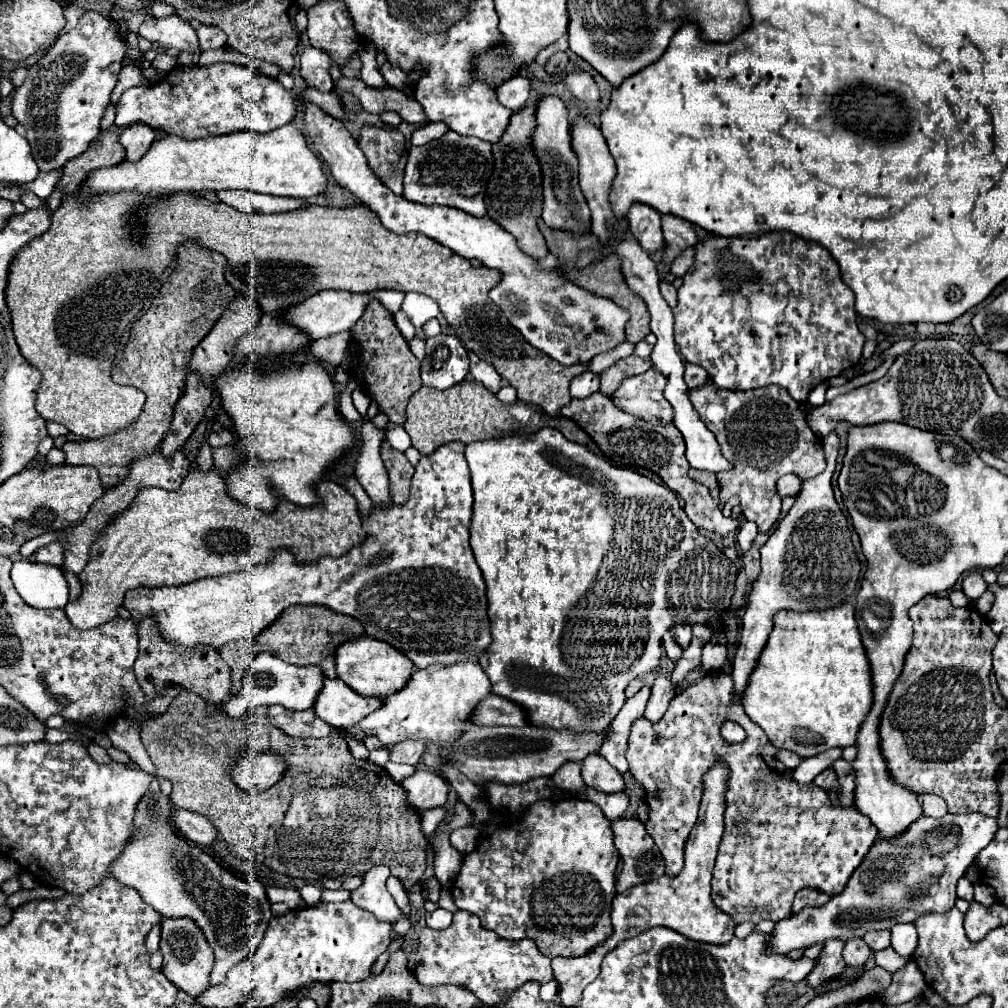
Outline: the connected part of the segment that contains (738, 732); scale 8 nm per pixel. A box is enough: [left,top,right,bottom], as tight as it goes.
[722,722,746,744]

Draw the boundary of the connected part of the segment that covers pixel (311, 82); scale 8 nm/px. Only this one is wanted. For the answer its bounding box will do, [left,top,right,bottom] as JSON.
[300,46,332,92]

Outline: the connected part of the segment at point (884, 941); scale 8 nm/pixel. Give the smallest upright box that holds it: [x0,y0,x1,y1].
[864,930,890,952]

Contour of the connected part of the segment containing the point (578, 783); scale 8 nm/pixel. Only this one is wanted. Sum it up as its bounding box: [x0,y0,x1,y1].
[552,762,584,792]

